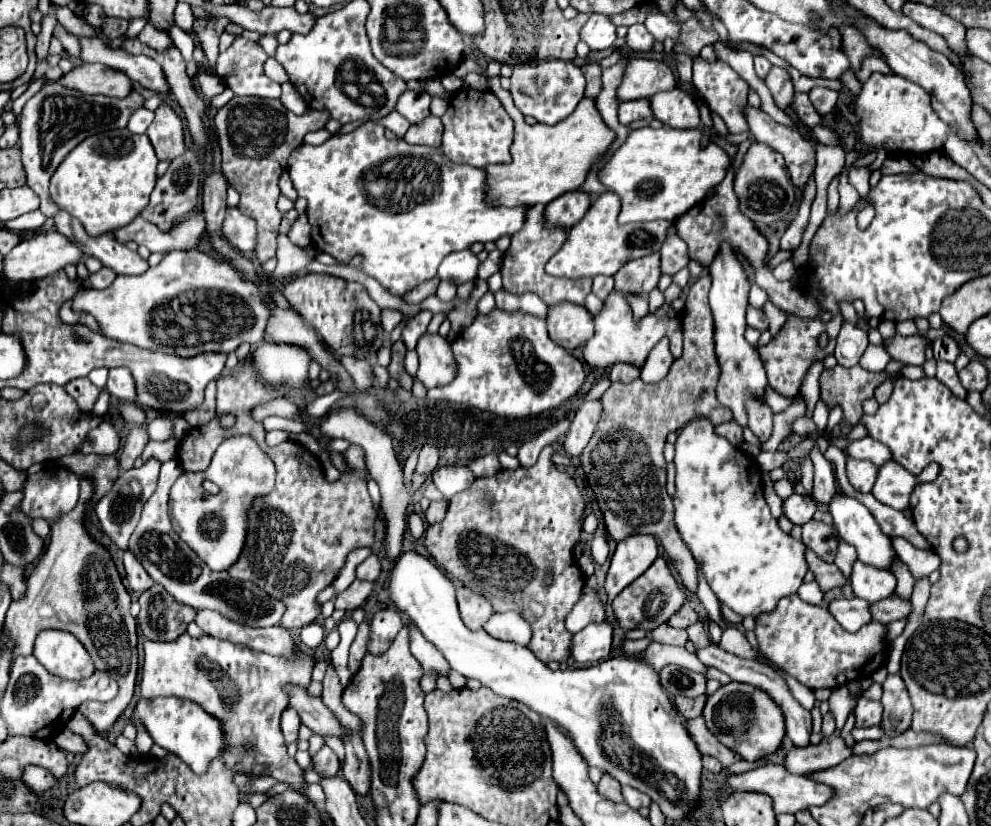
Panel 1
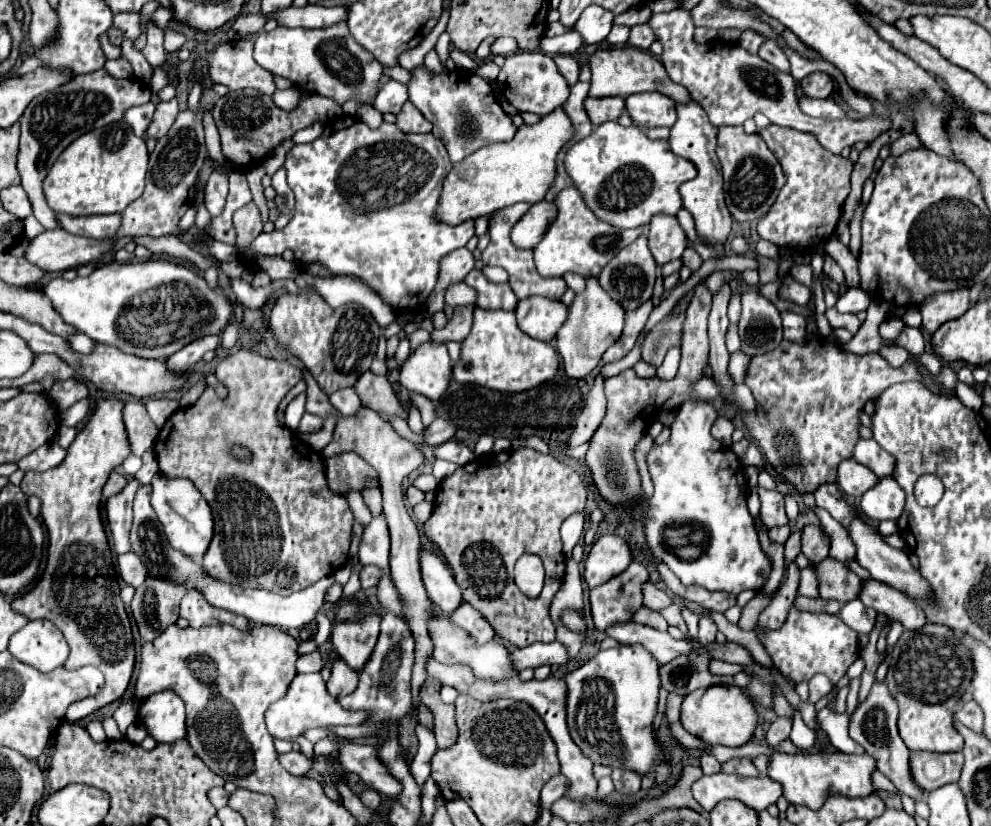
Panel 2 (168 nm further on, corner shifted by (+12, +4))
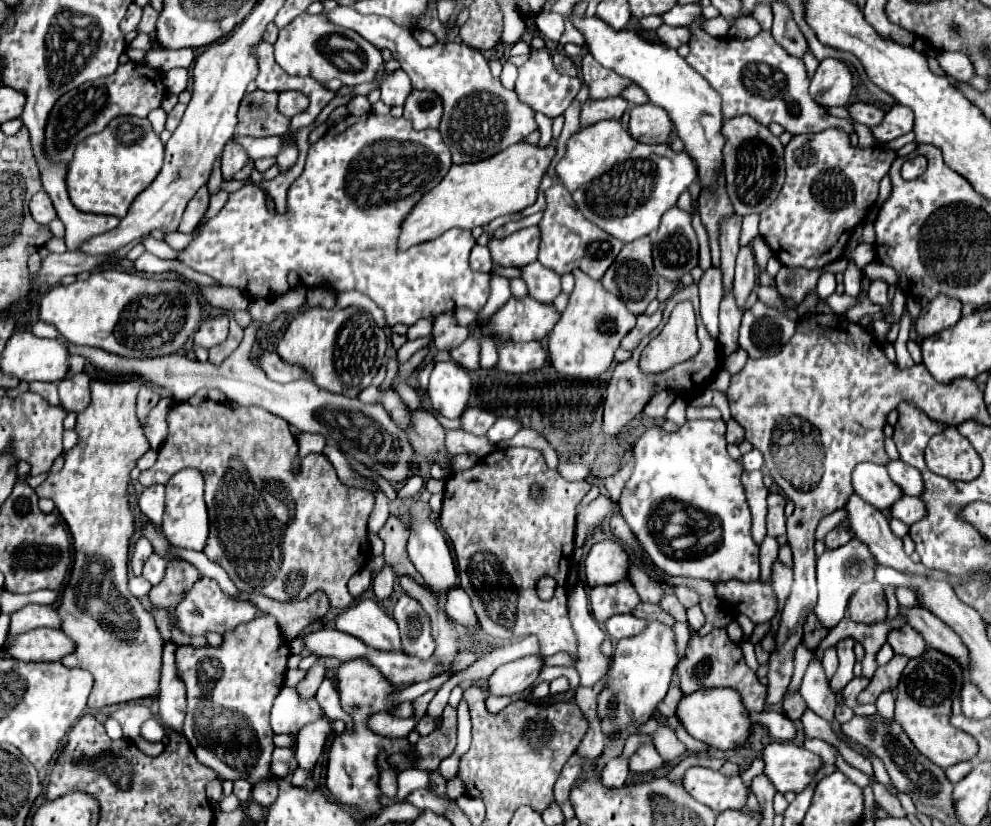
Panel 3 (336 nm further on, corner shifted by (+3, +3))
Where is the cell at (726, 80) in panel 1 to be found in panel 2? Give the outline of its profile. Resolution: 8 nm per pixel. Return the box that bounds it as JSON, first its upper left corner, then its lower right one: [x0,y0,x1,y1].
[648,9,892,153]

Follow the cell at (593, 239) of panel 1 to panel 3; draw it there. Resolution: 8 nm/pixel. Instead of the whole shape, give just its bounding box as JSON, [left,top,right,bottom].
[537,184,623,280]

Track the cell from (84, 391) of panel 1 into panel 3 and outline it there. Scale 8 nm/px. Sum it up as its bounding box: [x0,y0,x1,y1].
[59,372,91,412]

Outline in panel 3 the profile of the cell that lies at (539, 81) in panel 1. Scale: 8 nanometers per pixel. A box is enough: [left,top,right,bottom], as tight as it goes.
[515,50,581,118]

